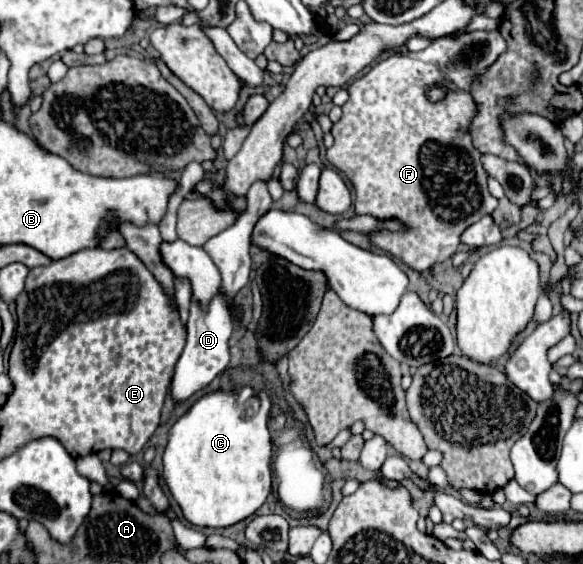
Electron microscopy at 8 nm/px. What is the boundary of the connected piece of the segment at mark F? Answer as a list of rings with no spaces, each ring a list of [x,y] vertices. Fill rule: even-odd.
[[[475,30],[475,32],[469,32],[469,34],[463,34],[459,38],[441,38],[437,42],[433,42],[431,46],[427,46],[425,50],[419,50],[419,52],[393,52],[389,56],[385,56],[381,62],[377,62],[365,76],[357,78],[351,86],[349,86],[349,102],[343,106],[343,116],[337,124],[333,124],[331,128],[331,134],[335,138],[335,144],[327,150],[327,160],[341,172],[345,172],[345,176],[351,180],[353,184],[353,190],[355,190],[355,212],[357,214],[371,214],[371,216],[377,216],[377,218],[401,218],[409,230],[405,232],[379,232],[375,236],[371,236],[371,240],[375,240],[373,244],[397,258],[401,258],[405,264],[409,264],[413,270],[427,270],[429,266],[437,264],[437,262],[445,262],[447,258],[451,258],[455,252],[457,252],[457,246],[459,246],[459,236],[461,232],[469,226],[469,224],[475,224],[479,218],[483,218],[485,214],[491,214],[495,208],[497,208],[497,198],[493,198],[487,190],[487,172],[481,164],[481,152],[473,146],[473,140],[471,140],[471,134],[469,134],[469,126],[471,126],[471,120],[475,118],[477,114],[477,102],[473,100],[473,94],[471,94],[471,86],[473,82],[477,82],[479,76],[483,76],[483,72],[487,72],[487,68],[507,50],[507,42],[503,40],[503,36],[497,32],[497,30]],[[431,86],[449,86],[447,88],[447,94],[443,100],[437,100],[437,102],[431,102],[429,96],[427,96],[427,90]]]

